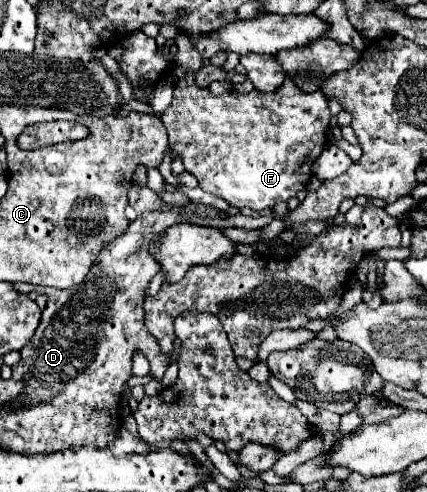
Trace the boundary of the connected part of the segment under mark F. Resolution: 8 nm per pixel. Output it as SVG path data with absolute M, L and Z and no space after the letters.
M179 33L167 45L177 47L177 65L187 67L189 75L175 83L173 103L165 109L161 121L167 127L169 147L173 155L181 157L185 169L197 177L199 187L207 193L225 199L237 209L249 207L253 211L273 207L281 201L289 201L291 197L295 197L297 191L305 189L311 177L311 163L319 157L327 143L331 119L327 95L323 91L303 93L291 79L285 79L285 83L273 93L229 91L223 95L213 95L209 89L201 89L193 81L195 71L203 67L203 60L193 49L189 37L185 33Z

